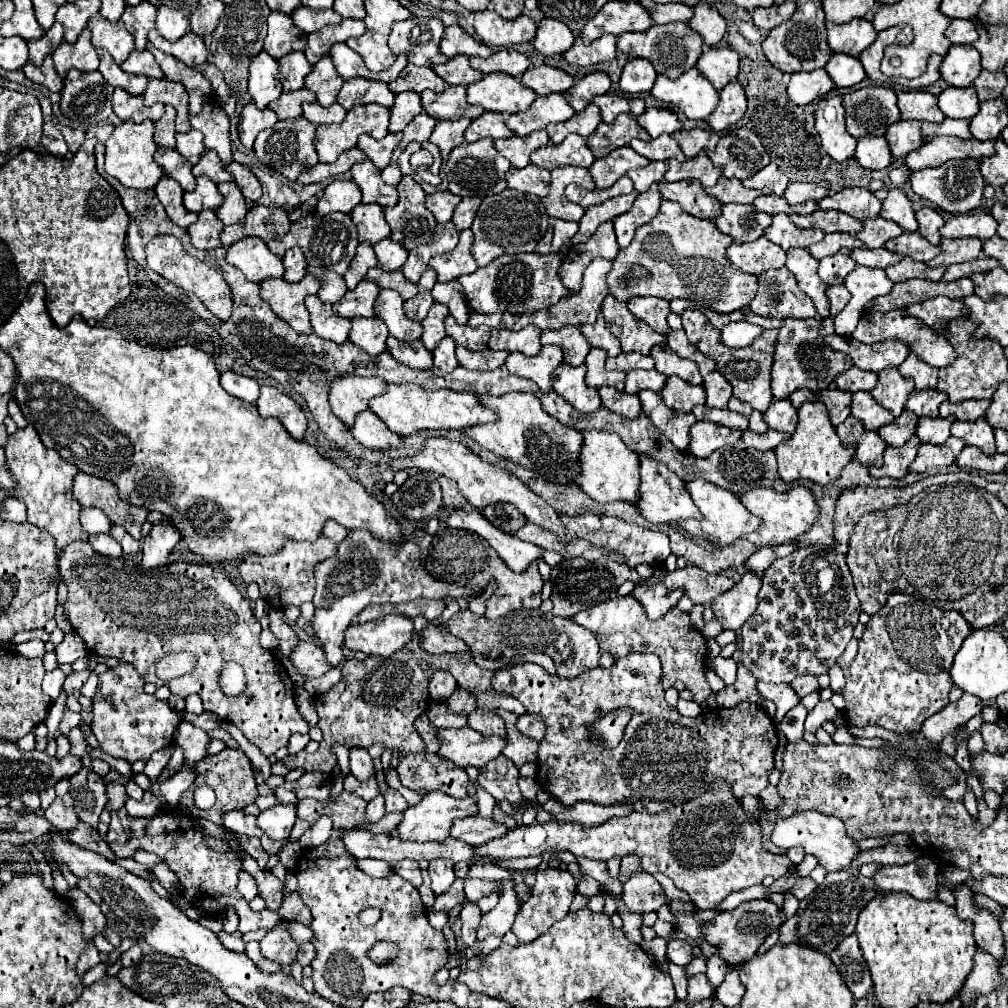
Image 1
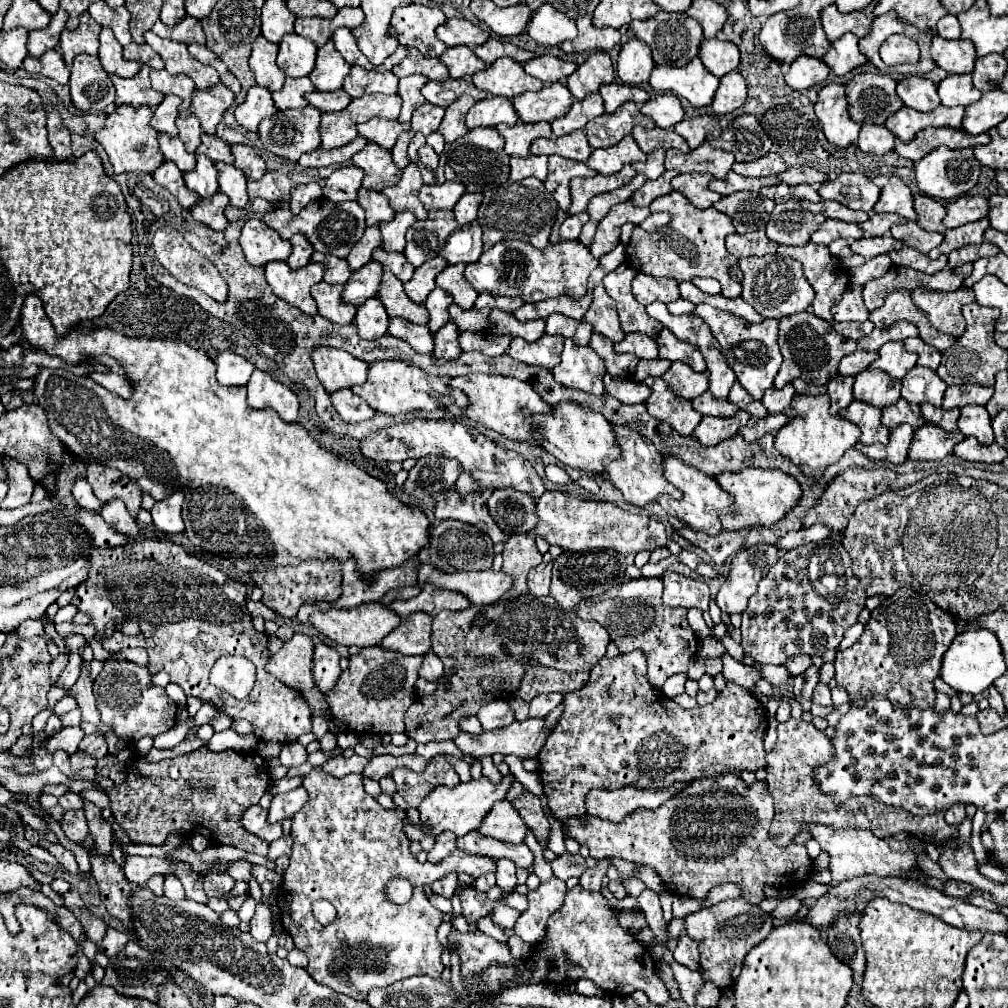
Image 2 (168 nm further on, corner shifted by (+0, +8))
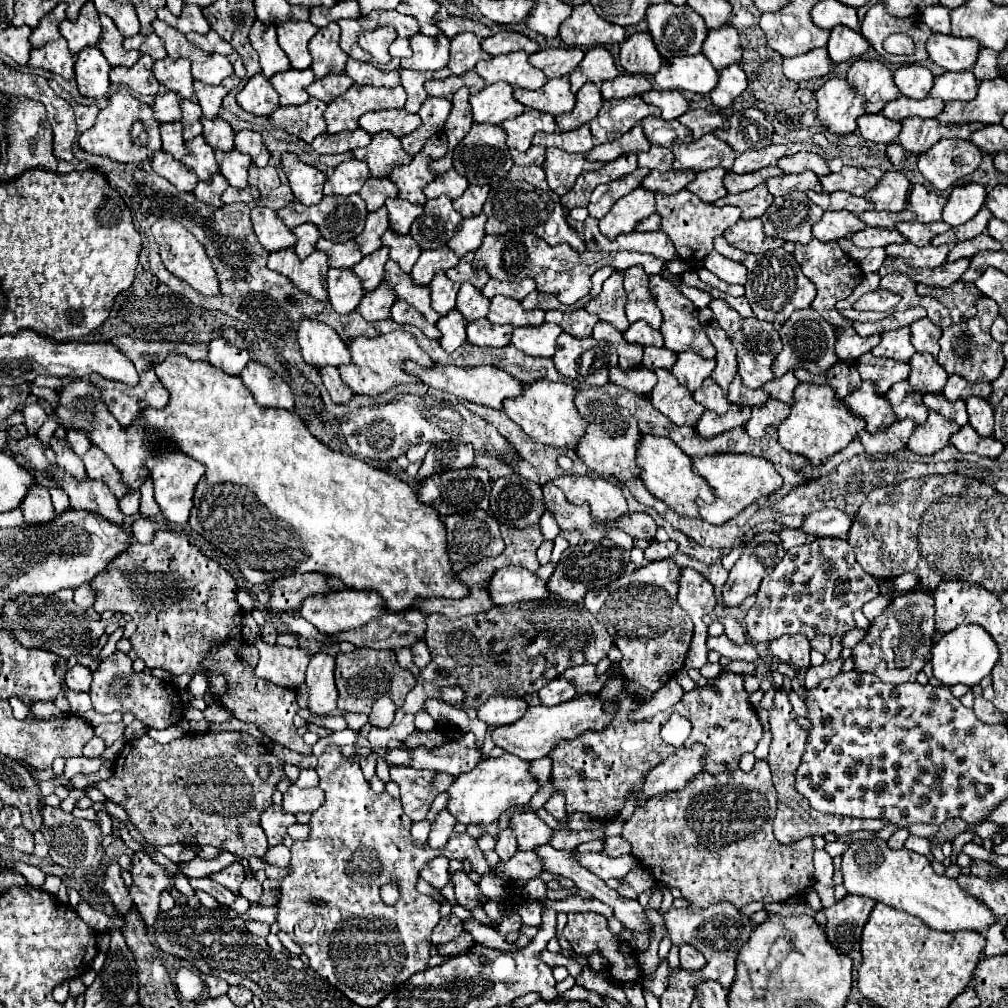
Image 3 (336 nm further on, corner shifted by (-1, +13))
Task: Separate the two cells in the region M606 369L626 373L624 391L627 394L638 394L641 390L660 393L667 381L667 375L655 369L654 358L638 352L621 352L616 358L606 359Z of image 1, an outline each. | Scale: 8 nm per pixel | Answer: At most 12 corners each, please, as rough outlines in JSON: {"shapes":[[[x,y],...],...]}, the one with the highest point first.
{"shapes":[[[621,352],[606,359],[606,369],[655,369],[654,358],[638,352]],[[653,370],[626,372],[624,391],[660,393],[667,375]]]}

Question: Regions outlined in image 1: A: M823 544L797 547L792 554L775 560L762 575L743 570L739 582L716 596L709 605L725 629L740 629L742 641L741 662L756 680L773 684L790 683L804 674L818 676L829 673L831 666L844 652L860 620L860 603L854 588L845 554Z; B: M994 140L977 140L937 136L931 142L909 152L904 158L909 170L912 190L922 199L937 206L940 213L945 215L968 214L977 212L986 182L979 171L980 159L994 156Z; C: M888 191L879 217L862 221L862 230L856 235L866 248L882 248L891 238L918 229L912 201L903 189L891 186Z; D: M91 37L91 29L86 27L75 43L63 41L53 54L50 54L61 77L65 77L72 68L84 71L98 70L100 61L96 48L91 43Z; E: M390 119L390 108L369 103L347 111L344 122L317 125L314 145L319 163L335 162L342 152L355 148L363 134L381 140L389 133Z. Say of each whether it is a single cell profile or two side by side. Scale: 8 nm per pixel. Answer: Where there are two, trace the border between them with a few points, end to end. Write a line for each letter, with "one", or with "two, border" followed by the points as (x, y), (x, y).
A: two, border (762, 575), (761, 585), (757, 593), (756, 608), (740, 626), (740, 629)
B: two, border (979, 161), (973, 157), (951, 158), (940, 165), (909, 172)
C: two, border (879, 217), (890, 219), (906, 230)
D: one
E: one

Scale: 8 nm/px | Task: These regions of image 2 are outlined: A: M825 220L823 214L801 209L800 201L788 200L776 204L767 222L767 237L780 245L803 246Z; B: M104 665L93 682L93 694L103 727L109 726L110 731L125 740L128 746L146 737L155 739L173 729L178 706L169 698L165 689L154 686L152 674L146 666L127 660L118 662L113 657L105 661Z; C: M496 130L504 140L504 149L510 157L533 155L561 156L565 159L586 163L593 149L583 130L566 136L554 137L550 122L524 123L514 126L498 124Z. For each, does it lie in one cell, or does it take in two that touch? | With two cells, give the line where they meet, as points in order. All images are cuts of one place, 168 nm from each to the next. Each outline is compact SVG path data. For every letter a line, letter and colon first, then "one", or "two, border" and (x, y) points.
A: one
B: one
C: two, border (553, 137), (537, 137), (530, 144), (530, 152)

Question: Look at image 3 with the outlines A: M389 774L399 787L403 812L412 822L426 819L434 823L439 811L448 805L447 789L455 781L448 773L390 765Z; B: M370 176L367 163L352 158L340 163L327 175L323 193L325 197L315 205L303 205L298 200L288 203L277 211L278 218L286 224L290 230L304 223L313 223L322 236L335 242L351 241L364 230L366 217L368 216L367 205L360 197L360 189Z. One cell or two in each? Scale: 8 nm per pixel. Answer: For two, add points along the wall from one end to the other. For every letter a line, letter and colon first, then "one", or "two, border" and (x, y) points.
A: two, border (446, 791), (440, 792), (433, 799), (429, 805), (426, 818)
B: two, border (358, 194), (341, 195), (325, 196)

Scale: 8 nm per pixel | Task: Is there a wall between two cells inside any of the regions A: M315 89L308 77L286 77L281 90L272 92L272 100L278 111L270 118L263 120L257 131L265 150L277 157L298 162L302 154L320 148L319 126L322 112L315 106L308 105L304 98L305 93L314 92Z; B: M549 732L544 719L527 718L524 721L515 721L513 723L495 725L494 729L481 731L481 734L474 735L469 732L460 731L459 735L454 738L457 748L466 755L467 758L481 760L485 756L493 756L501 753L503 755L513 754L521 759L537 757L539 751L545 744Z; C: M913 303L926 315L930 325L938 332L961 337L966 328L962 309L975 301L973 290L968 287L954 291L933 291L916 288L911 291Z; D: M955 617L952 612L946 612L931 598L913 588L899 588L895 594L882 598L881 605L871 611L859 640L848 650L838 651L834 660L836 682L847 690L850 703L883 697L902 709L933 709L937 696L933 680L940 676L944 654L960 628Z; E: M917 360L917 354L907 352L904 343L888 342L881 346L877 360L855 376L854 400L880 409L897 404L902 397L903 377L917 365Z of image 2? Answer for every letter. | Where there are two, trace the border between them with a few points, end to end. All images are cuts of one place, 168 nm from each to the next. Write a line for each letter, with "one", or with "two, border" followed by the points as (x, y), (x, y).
A: two, border (307, 105), (292, 108), (278, 111)
B: one
C: one
D: one
E: two, border (871, 366), (886, 373), (901, 381)

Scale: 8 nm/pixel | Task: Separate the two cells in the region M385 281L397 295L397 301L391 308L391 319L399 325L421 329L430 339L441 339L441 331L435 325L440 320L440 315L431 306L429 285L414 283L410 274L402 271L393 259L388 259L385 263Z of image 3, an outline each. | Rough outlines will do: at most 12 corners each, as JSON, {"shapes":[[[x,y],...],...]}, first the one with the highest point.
{"shapes":[[[388,259],[385,281],[397,298],[416,308],[430,324],[440,320],[429,285],[412,281]],[[397,298],[391,319],[399,325],[421,329],[430,339],[441,339],[438,327],[422,313]]]}

